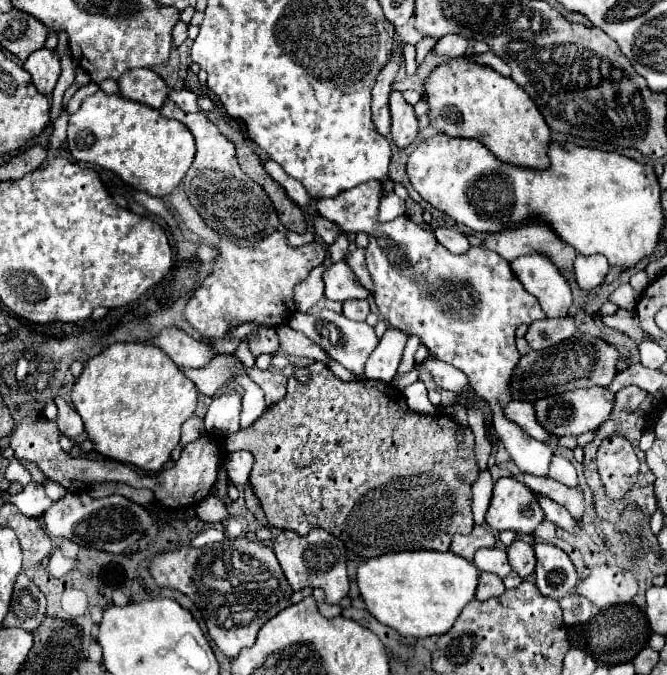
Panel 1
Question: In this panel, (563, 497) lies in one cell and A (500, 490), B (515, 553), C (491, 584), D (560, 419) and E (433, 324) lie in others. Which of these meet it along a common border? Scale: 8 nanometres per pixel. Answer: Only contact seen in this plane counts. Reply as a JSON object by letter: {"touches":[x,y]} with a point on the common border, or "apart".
{"A":{"touches":[527,486]},"B":"apart","C":"apart","D":"apart","E":{"touches":[534,475]}}

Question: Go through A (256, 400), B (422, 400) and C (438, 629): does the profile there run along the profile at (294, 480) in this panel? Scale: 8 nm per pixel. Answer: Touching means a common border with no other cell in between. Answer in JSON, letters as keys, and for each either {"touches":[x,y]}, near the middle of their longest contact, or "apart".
{"A":{"touches":[255,420]},"B":{"touches":[415,410]},"C":{"touches":[406,550]}}

